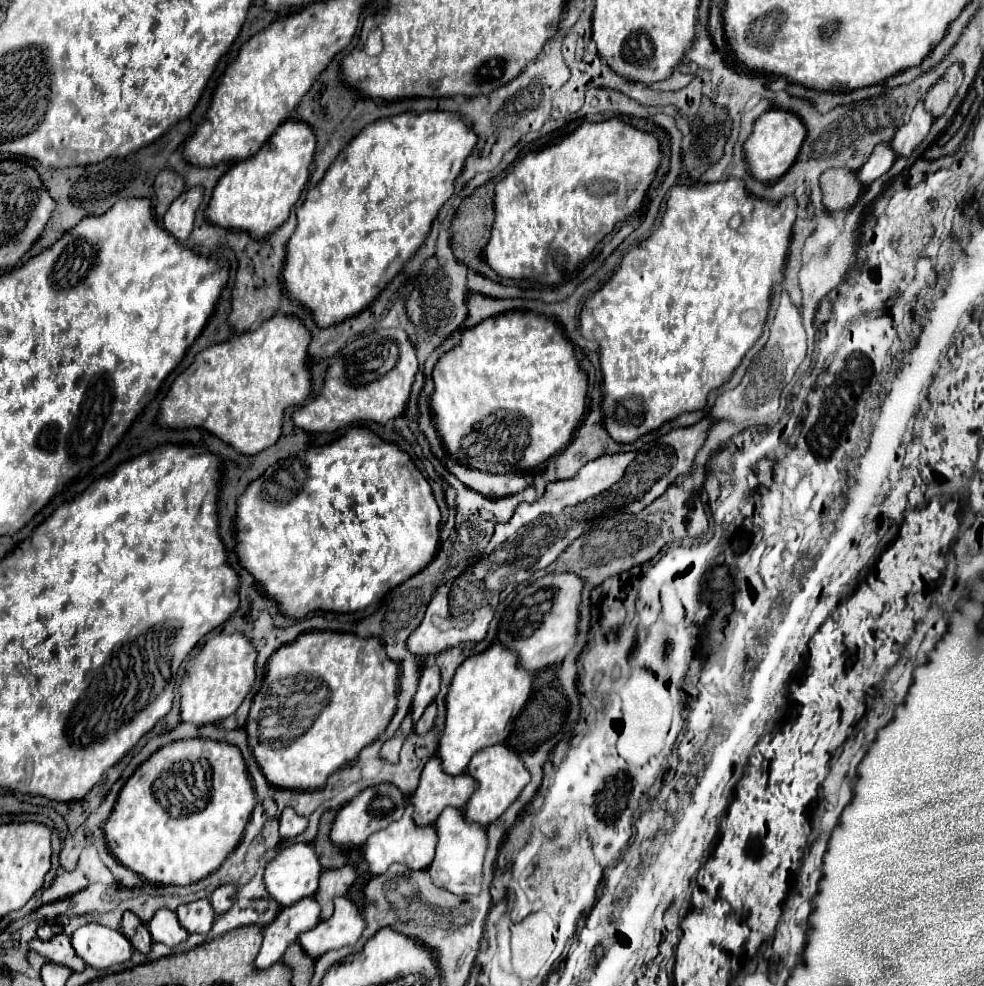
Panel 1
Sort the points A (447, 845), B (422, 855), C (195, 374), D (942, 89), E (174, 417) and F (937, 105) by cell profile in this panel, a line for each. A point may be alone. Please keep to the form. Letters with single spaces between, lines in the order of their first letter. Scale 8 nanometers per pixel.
A
B
C E
D F

